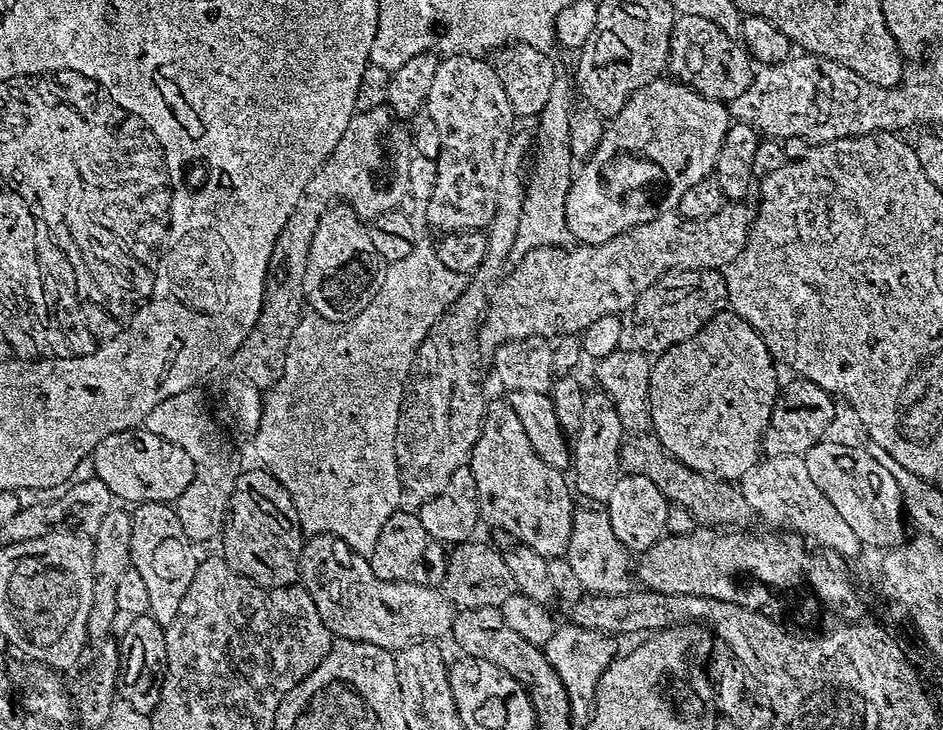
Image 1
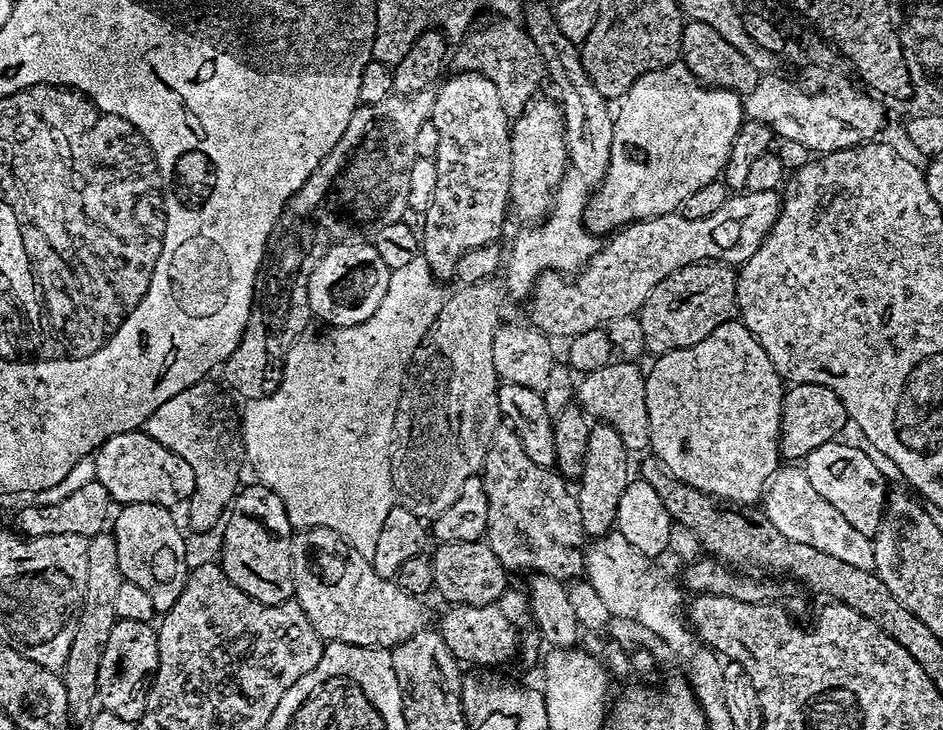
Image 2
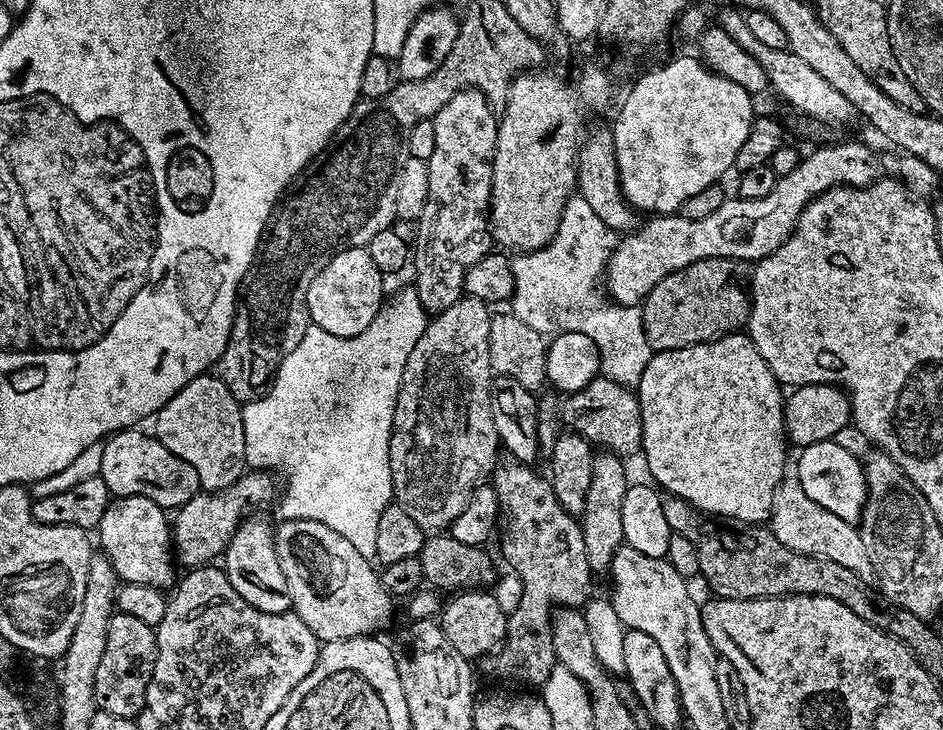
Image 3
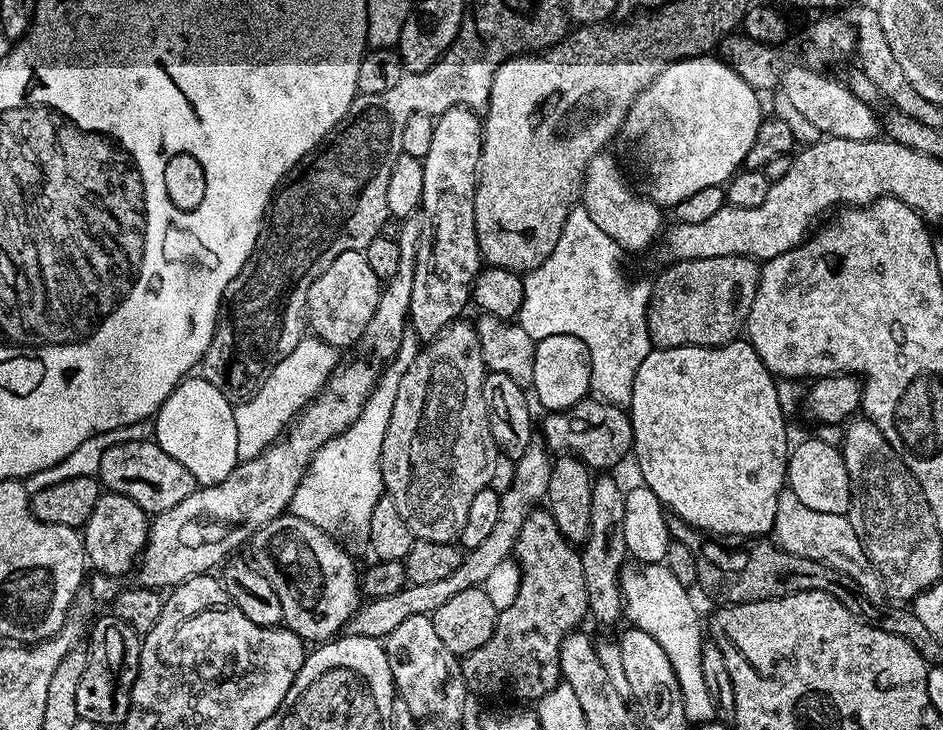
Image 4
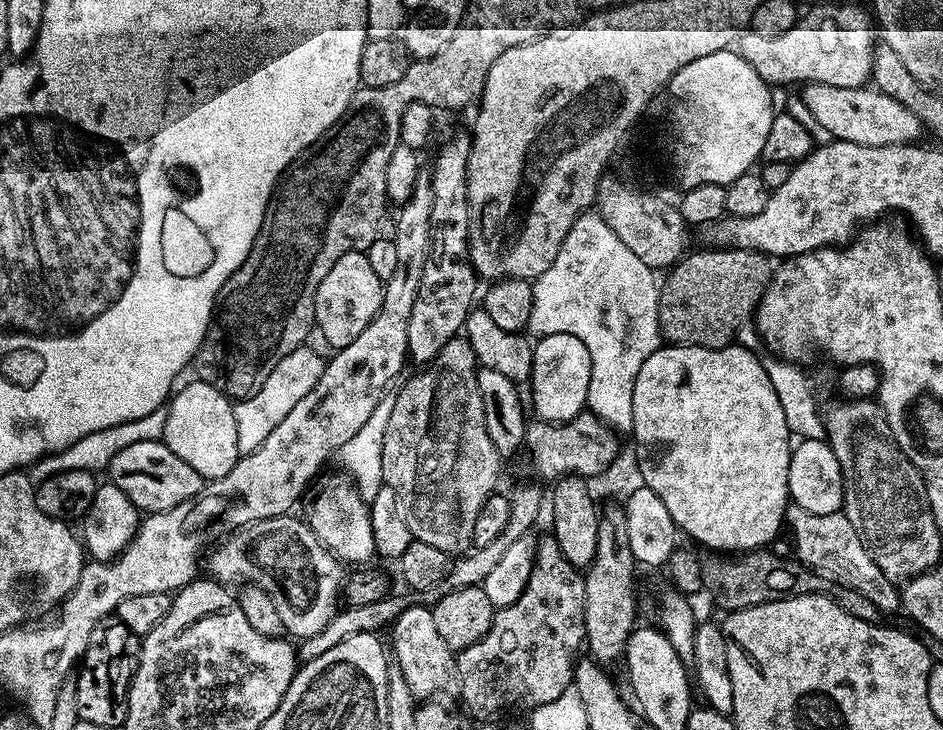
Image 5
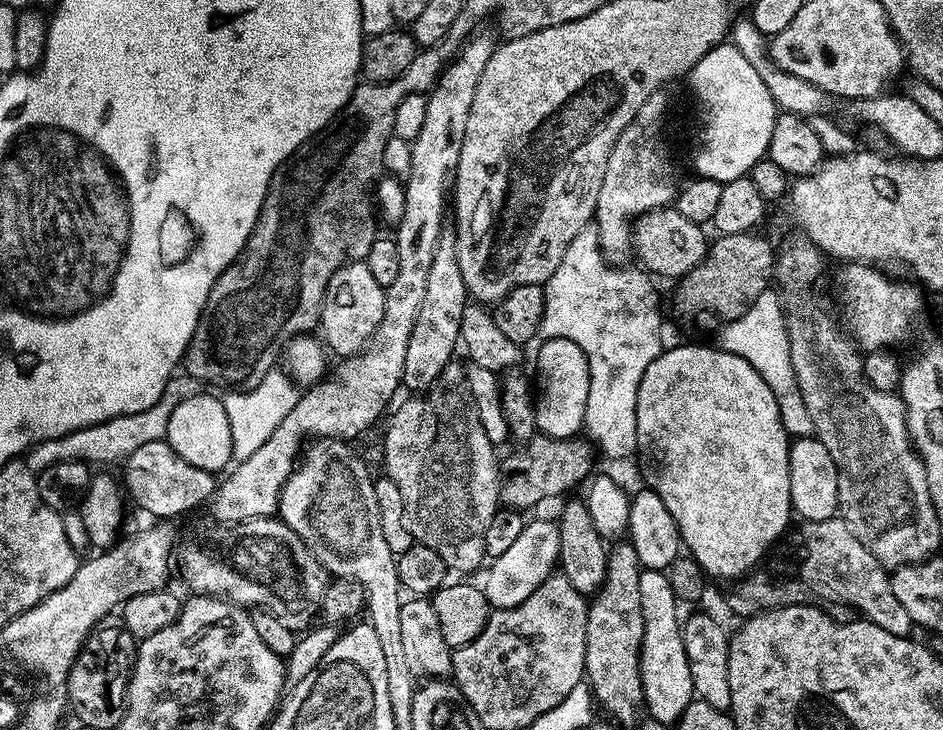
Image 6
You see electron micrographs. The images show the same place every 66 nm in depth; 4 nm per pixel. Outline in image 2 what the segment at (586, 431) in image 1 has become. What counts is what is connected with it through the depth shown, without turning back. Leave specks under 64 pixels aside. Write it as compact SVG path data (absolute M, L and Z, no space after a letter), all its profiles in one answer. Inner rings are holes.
M596 422L591 425L592 433L586 448L583 474L578 478L578 499L582 510L582 526L589 537L599 538L613 531L618 504L630 482L628 476L628 447L622 442L622 434L615 424Z

